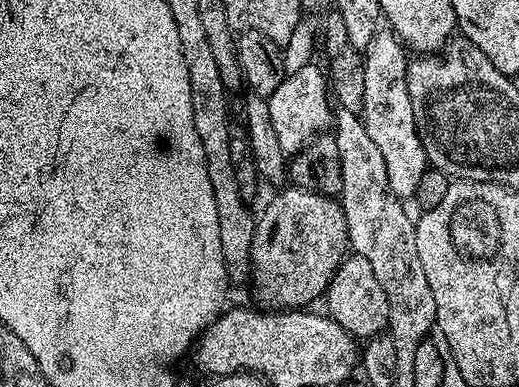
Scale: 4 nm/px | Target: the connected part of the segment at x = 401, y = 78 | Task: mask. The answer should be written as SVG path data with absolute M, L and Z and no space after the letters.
M380 28L375 39L365 51L365 100L361 115L369 140L377 144L381 156L385 159L385 172L389 172L389 188L396 198L414 198L421 176L429 168L425 148L415 130L413 100L409 100L407 87L408 51L395 37L394 30Z

